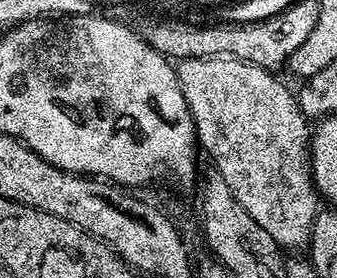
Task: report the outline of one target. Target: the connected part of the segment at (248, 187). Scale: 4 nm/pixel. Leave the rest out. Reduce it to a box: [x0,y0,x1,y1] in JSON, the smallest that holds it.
[175,56,318,249]

